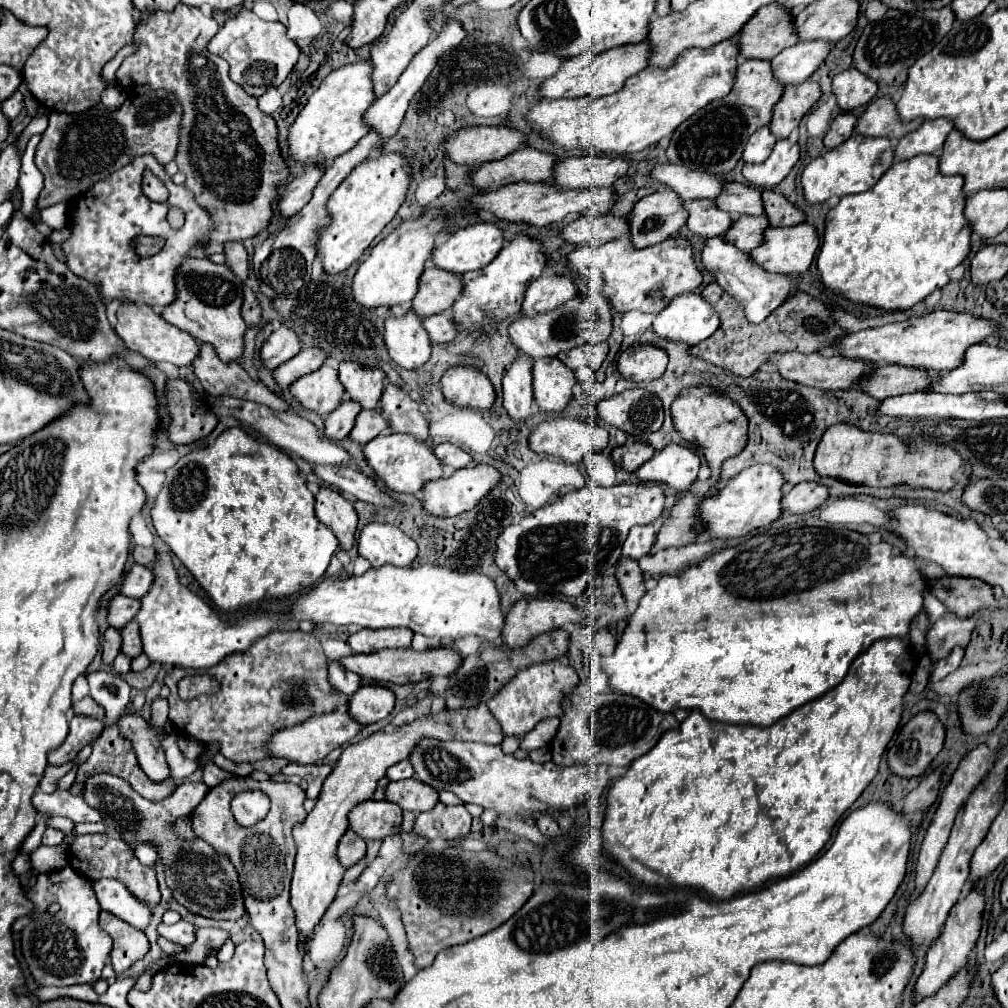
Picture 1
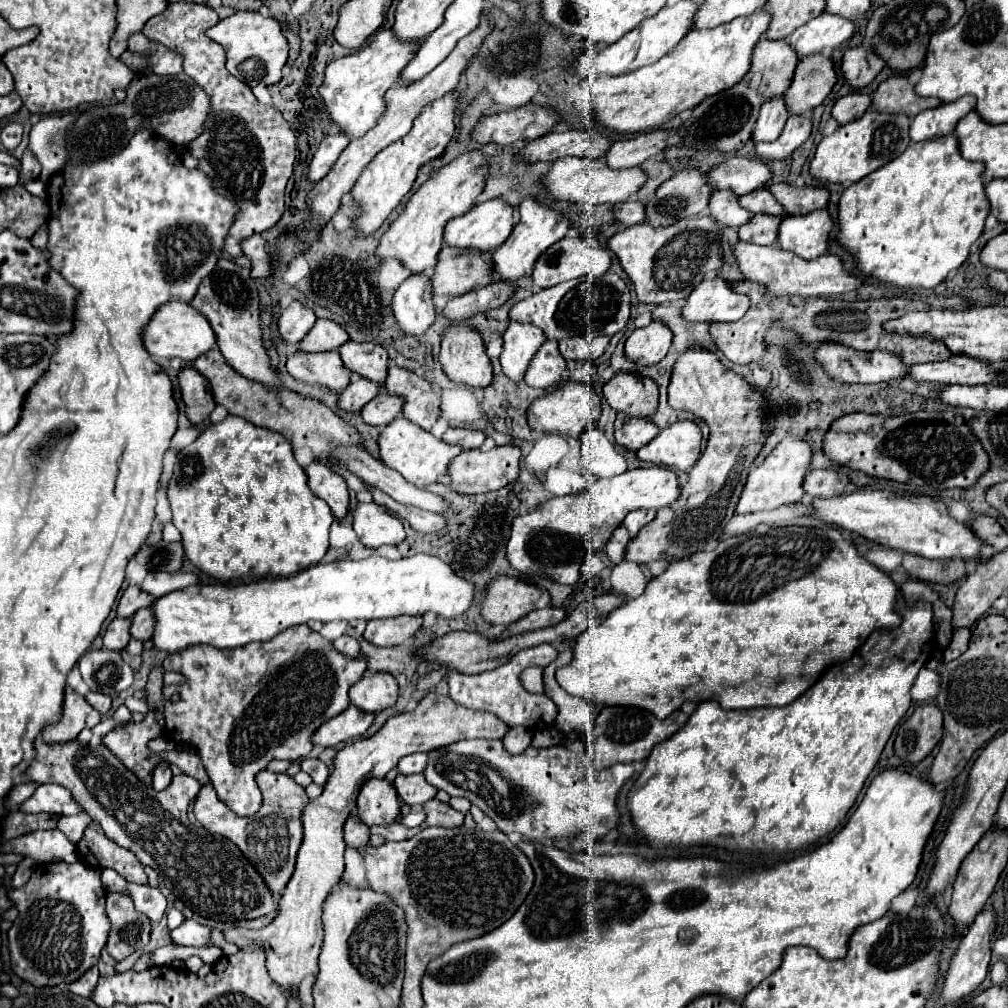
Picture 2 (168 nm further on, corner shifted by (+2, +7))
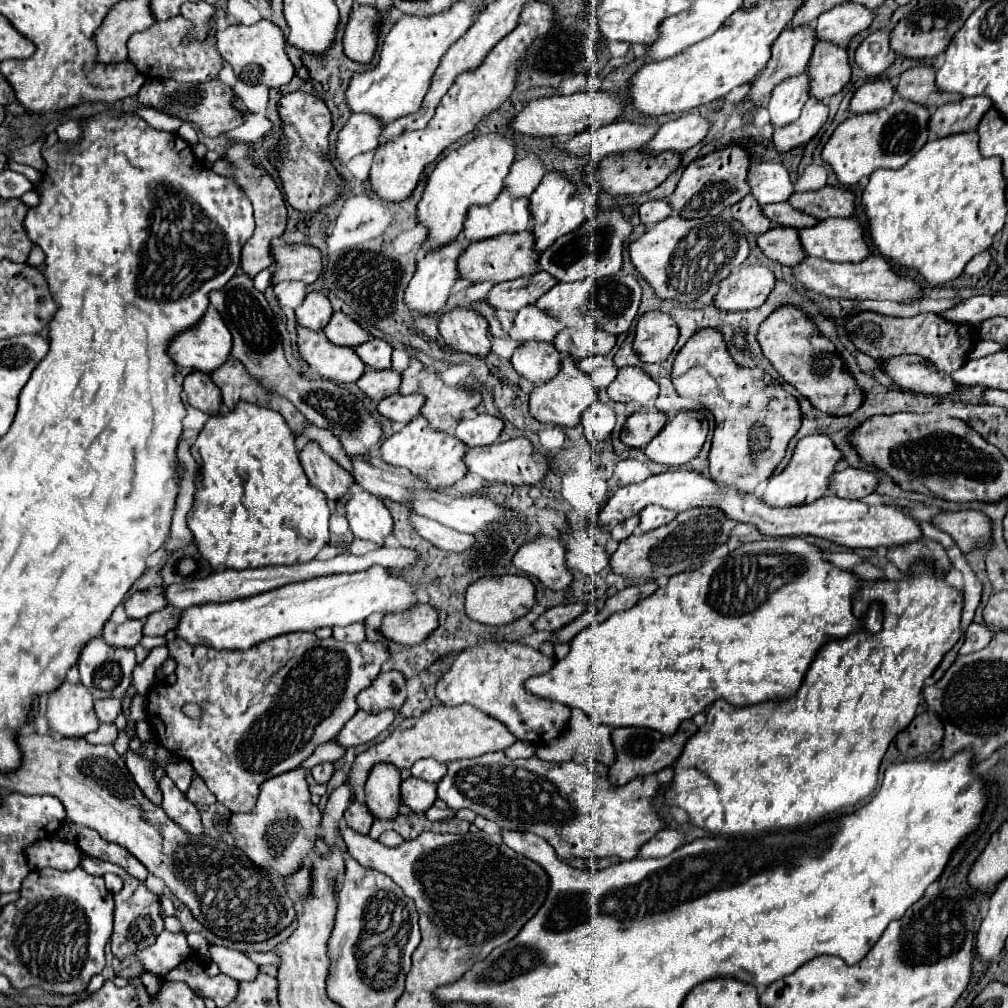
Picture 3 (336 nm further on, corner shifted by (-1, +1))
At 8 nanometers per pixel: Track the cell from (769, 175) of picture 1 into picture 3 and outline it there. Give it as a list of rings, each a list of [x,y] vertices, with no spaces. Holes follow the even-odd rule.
[[[810,97],[794,125],[790,123],[790,127],[782,127],[774,131],[776,151],[788,153],[790,149],[806,145],[818,133],[818,129],[826,123],[826,119],[828,119],[828,107]]]

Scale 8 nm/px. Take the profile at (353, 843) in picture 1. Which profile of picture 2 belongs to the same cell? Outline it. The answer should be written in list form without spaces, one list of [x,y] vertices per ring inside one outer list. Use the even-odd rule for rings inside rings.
[[[357,813],[347,817],[343,831],[345,831],[345,843],[353,849],[365,847],[367,841],[369,841],[369,827],[359,819]]]

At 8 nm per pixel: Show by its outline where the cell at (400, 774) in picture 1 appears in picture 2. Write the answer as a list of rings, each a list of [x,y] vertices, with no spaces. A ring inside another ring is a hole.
[[[415,753],[415,755],[403,757],[397,767],[399,767],[399,771],[401,771],[403,775],[423,773],[423,769],[427,767],[427,753]]]

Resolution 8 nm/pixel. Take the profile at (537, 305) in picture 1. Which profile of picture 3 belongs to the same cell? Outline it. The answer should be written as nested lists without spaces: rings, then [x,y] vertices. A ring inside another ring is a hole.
[[[610,209],[602,215],[598,215],[596,219],[590,219],[586,223],[582,223],[582,227],[578,227],[576,231],[572,231],[572,233],[560,237],[558,241],[554,241],[540,255],[538,263],[558,283],[580,281],[580,279],[586,279],[586,277],[600,279],[600,277],[616,275],[622,267],[622,249],[624,249],[624,241],[628,239],[630,231],[632,231],[630,221],[626,221],[618,209]]]

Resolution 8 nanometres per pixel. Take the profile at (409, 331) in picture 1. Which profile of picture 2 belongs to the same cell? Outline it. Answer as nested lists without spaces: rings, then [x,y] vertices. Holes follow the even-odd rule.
[[[409,275],[393,295],[393,315],[405,335],[421,335],[435,321],[431,277]]]

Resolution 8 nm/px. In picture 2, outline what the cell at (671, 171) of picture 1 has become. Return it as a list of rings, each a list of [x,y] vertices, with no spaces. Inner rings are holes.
[[[733,157],[709,171],[713,189],[729,189],[739,195],[767,187],[773,169],[759,157]]]

